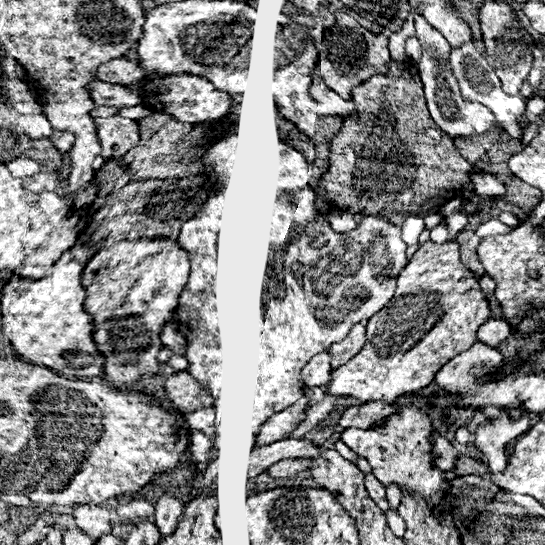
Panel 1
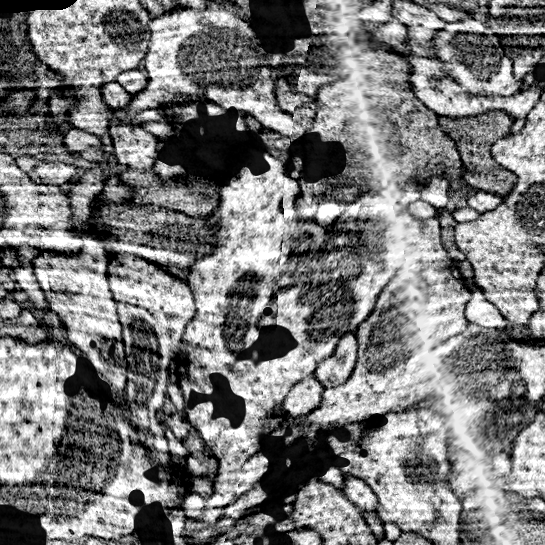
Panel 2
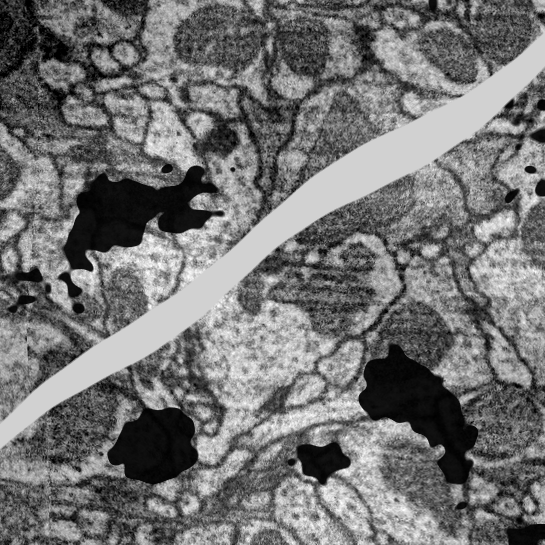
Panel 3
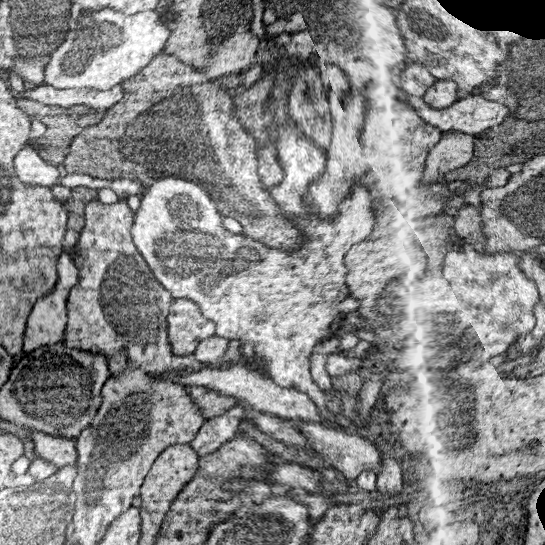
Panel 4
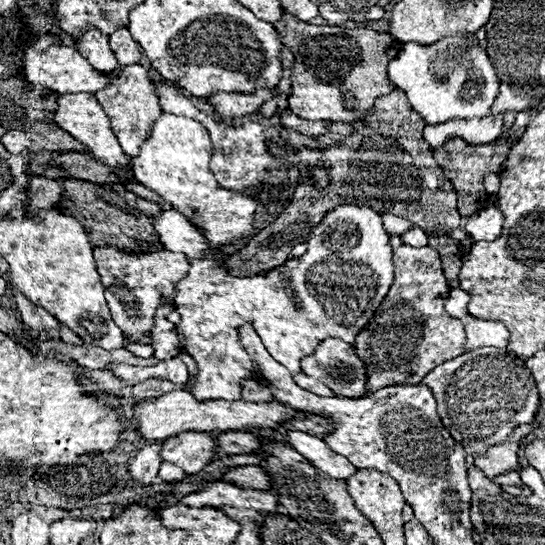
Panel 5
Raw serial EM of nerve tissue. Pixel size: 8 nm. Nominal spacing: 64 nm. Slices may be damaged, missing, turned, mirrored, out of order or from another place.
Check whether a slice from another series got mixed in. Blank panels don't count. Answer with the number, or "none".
none

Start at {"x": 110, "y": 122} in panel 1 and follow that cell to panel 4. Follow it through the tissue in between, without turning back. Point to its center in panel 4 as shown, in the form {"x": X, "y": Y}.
{"x": 412, "y": 142}

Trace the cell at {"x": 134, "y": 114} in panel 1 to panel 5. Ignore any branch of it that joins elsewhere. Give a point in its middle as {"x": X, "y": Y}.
{"x": 173, "y": 168}

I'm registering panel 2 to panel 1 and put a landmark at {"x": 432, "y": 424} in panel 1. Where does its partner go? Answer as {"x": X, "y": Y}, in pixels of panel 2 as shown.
{"x": 437, "y": 442}

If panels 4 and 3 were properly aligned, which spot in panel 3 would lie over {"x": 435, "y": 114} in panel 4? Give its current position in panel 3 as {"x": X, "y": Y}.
{"x": 106, "y": 77}

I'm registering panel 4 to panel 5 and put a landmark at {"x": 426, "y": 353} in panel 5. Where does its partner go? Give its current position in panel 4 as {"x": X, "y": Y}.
{"x": 106, "y": 331}

